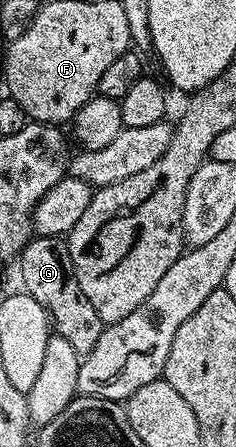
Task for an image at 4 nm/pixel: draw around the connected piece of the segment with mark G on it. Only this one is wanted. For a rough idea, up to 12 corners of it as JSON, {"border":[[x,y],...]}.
{"border":[[31,237],[21,289],[79,356],[104,323],[62,238]]}

